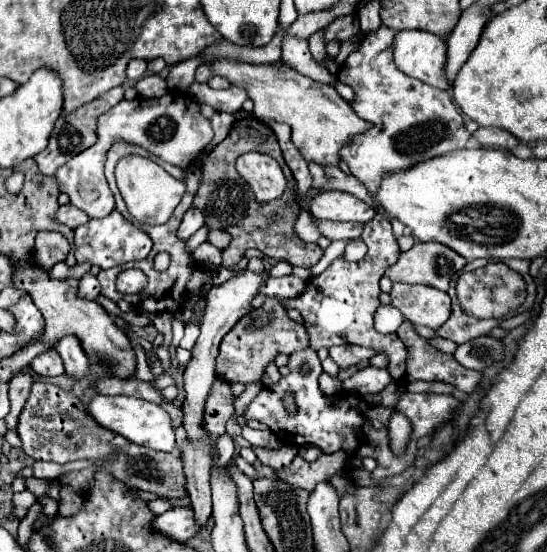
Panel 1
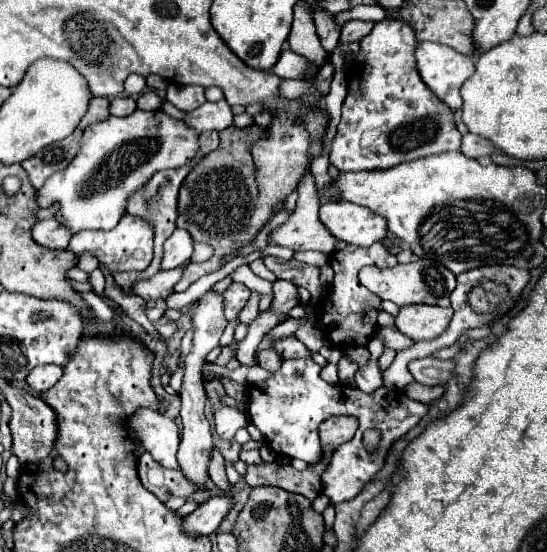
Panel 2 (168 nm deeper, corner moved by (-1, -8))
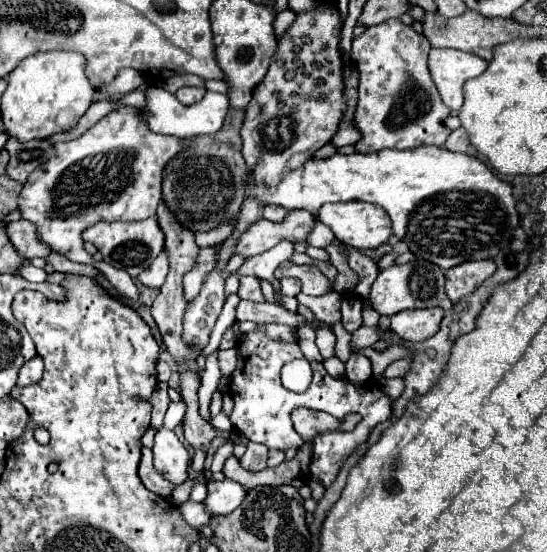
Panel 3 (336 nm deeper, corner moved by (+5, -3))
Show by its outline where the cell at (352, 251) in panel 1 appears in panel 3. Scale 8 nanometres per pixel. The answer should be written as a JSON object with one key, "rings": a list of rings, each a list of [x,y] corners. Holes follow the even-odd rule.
{"rings":[[[316,218],[314,224],[316,224],[316,226],[310,230],[312,234],[308,234],[308,246],[326,248],[326,246],[334,240],[334,234],[332,234],[332,230],[330,230],[326,224],[322,224],[318,218]]]}

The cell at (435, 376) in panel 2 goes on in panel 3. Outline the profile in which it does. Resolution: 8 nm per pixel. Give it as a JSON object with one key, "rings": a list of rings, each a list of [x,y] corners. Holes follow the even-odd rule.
{"rings":[[[396,360],[382,372],[382,376],[384,378],[398,378],[398,376],[406,374],[406,370],[408,370],[408,360]]]}

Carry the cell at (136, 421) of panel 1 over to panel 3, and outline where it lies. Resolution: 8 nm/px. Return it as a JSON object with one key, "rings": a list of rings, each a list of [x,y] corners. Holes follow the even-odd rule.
{"rings":[[[160,428],[154,438],[154,468],[172,484],[186,482],[188,476],[188,450],[172,430]]]}

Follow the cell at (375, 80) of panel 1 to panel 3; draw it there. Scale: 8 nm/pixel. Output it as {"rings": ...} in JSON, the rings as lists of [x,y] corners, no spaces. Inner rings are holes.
{"rings":[[[386,20],[368,28],[352,42],[350,58],[360,72],[360,98],[354,124],[362,132],[356,152],[368,154],[384,148],[416,148],[422,144],[442,146],[450,134],[444,120],[450,116],[428,70],[430,42],[400,20]]]}

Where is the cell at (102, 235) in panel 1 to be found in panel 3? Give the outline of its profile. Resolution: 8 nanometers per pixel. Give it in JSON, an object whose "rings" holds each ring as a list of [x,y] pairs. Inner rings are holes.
{"rings":[[[156,216],[140,222],[98,222],[86,228],[82,238],[92,242],[100,250],[104,262],[110,262],[114,268],[126,270],[132,278],[136,278],[140,270],[150,266],[154,258],[158,258],[160,250],[164,250],[164,232],[160,230]]]}

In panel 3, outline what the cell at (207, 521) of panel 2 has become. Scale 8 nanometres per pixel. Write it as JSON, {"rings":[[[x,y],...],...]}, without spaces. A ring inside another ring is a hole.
{"rings":[[[224,478],[222,482],[208,482],[208,498],[206,498],[206,508],[212,516],[216,514],[228,514],[236,510],[244,496],[246,488],[230,478]]]}

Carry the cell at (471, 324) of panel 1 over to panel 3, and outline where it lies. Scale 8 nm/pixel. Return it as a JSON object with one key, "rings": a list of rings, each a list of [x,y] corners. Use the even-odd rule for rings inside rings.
{"rings":[[[470,260],[446,270],[444,276],[446,276],[448,298],[452,302],[458,302],[460,298],[472,294],[472,290],[476,290],[480,282],[492,276],[494,270],[496,270],[496,264],[492,260]]]}

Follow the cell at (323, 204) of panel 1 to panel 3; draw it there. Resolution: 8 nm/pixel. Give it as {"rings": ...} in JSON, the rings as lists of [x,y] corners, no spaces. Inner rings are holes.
{"rings":[[[342,202],[342,204],[324,204],[320,208],[318,218],[330,226],[330,230],[334,232],[334,236],[344,242],[350,248],[356,250],[372,250],[378,248],[382,244],[386,244],[392,236],[392,220],[386,214],[384,208],[374,206],[374,204],[366,204],[366,202]]]}

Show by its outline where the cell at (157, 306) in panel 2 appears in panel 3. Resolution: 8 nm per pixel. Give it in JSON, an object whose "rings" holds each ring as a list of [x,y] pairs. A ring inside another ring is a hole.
{"rings":[[[126,106],[110,112],[80,138],[58,142],[54,154],[30,172],[18,198],[18,212],[22,220],[36,224],[40,242],[52,252],[96,268],[122,296],[134,300],[138,298],[134,280],[108,262],[96,262],[92,254],[86,254],[82,232],[96,220],[144,220],[154,216],[162,198],[162,170],[178,154],[180,146],[180,138],[152,134],[140,122],[136,108]]]}

